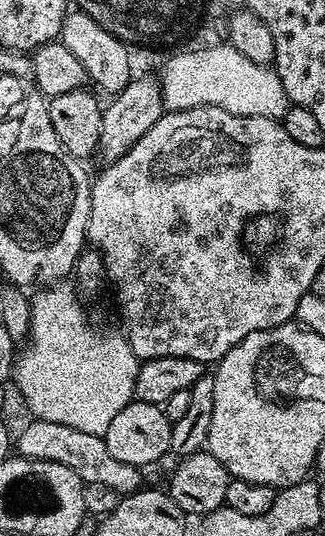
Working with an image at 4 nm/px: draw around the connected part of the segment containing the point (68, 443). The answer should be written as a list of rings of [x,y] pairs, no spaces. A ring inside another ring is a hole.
[[[36,419],[30,422],[30,425],[22,427],[18,437],[16,434],[16,456],[63,463],[63,467],[71,467],[71,471],[75,471],[75,475],[79,475],[86,486],[102,485],[103,488],[117,493],[116,495],[128,495],[142,488],[142,470],[136,465],[113,458],[111,451],[107,451],[104,436],[96,437],[87,431],[75,431],[75,427],[63,427],[63,423],[47,423]]]

